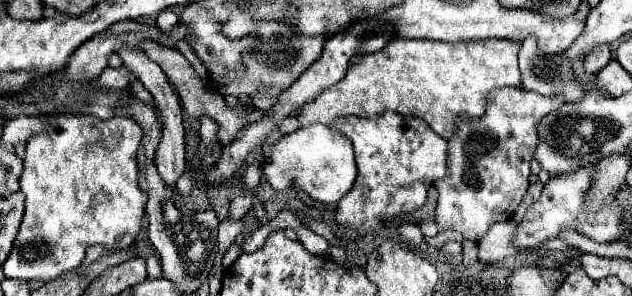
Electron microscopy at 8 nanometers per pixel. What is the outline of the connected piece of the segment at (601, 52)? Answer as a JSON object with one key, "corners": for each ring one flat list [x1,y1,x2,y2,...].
{"corners":[[601,44,597,48,593,48,585,58,583,58,583,66,587,74,597,74,601,68,605,68,611,62,611,50,607,44]]}

